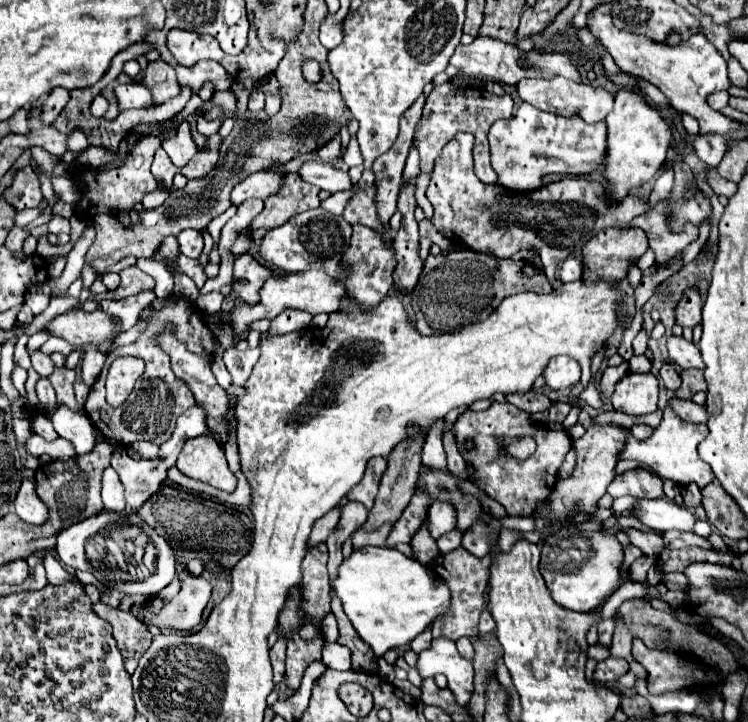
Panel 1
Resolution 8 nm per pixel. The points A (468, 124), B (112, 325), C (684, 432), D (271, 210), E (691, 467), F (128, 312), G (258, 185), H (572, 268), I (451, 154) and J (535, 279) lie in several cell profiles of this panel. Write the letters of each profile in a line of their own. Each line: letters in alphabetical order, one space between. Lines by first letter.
A
B
C E
D
F
G
H
I
J

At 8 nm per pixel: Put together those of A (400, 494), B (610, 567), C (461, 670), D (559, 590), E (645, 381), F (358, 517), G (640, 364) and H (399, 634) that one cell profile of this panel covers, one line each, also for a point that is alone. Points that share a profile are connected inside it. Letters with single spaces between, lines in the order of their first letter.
A
B D
C
E
F
G
H

